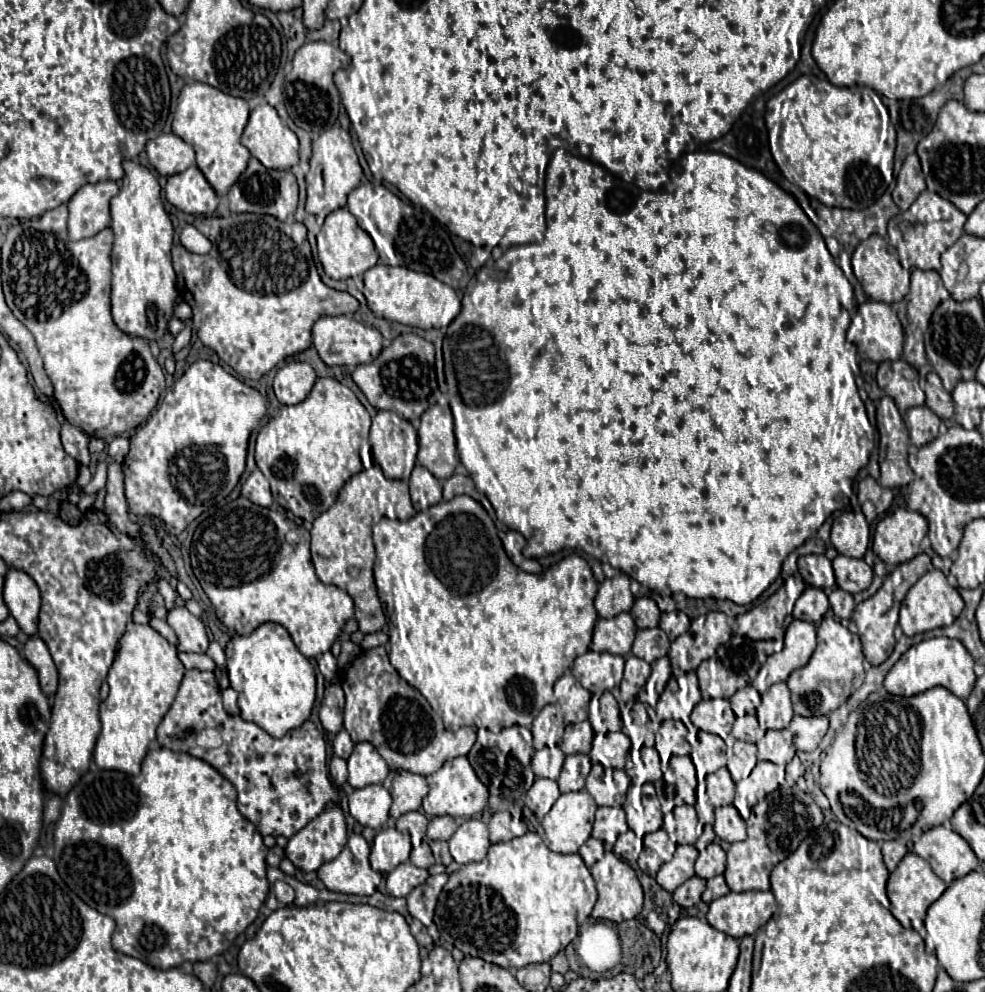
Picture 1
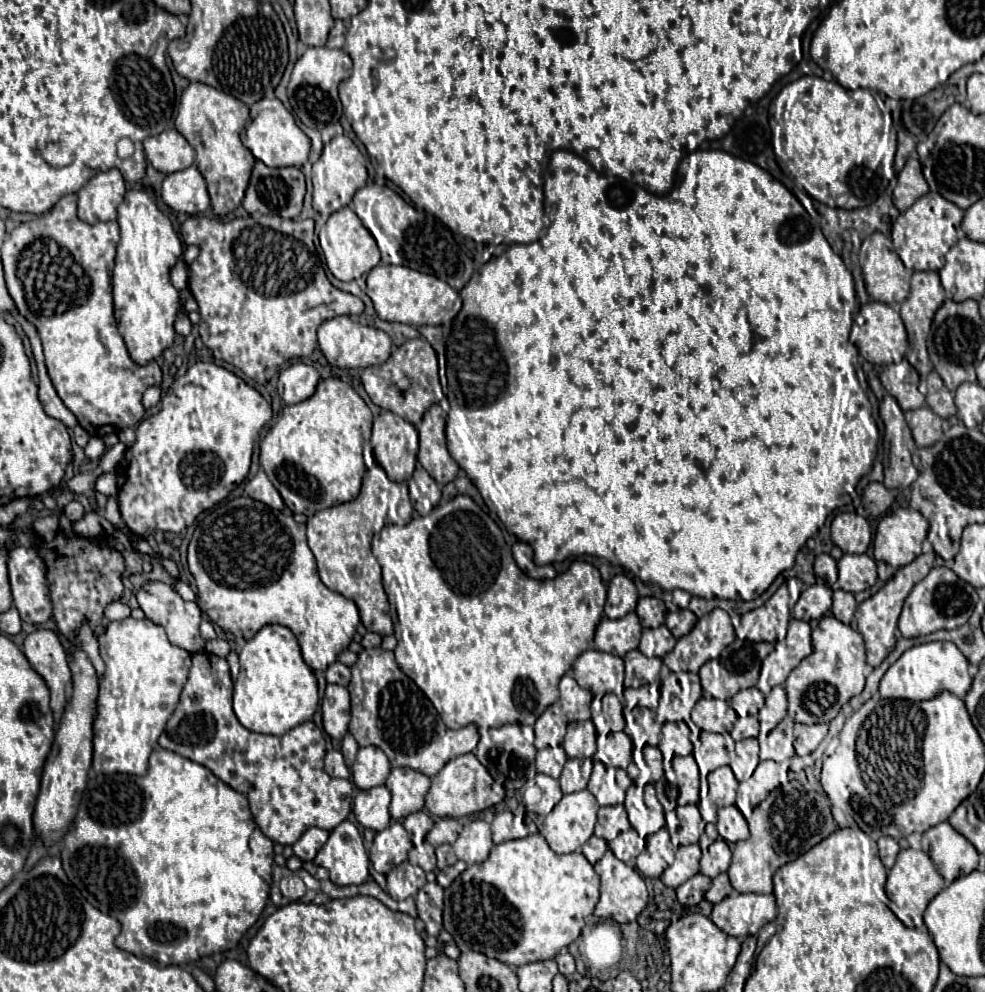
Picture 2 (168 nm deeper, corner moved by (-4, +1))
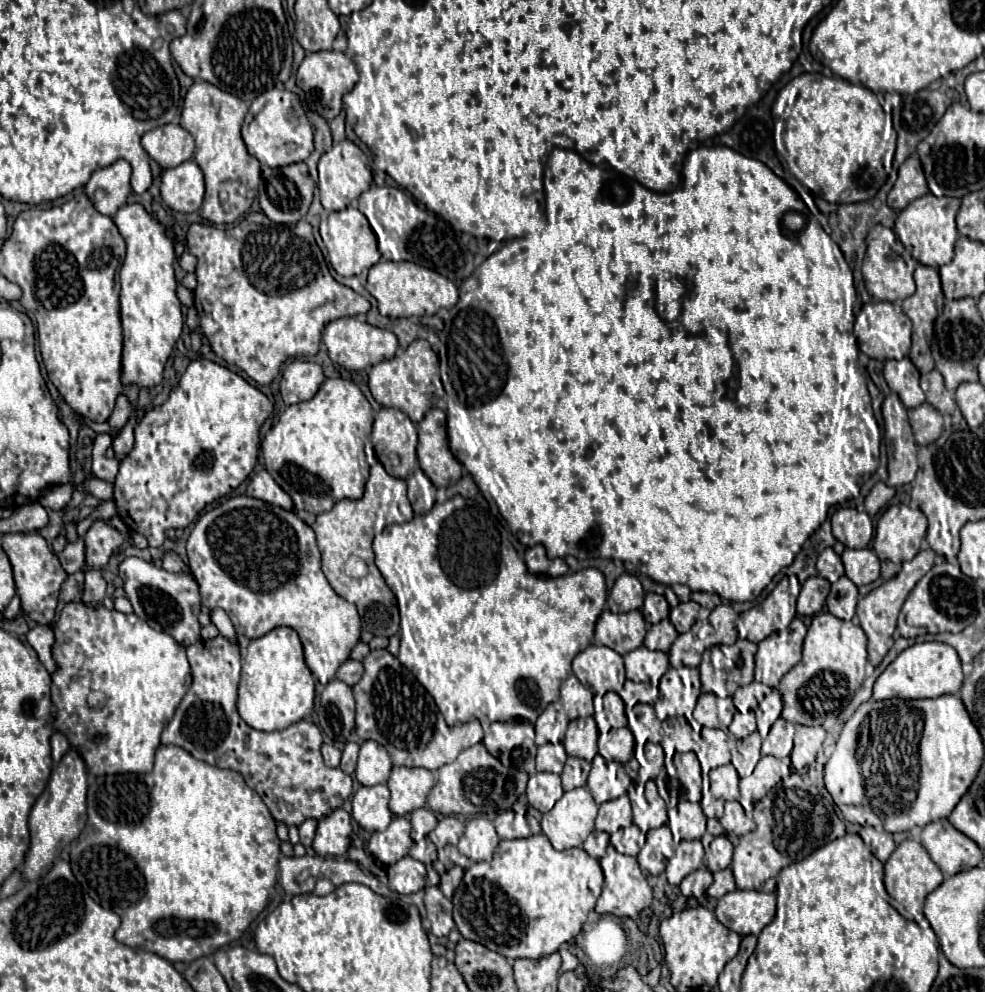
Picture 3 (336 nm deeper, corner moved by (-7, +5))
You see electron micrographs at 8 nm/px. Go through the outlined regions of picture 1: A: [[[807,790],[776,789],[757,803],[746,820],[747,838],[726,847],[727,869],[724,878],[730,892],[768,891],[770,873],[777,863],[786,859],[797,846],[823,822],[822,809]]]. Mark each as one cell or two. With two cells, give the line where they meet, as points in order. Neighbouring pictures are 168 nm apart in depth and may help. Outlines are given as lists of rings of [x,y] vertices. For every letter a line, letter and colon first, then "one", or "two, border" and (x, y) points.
A: one

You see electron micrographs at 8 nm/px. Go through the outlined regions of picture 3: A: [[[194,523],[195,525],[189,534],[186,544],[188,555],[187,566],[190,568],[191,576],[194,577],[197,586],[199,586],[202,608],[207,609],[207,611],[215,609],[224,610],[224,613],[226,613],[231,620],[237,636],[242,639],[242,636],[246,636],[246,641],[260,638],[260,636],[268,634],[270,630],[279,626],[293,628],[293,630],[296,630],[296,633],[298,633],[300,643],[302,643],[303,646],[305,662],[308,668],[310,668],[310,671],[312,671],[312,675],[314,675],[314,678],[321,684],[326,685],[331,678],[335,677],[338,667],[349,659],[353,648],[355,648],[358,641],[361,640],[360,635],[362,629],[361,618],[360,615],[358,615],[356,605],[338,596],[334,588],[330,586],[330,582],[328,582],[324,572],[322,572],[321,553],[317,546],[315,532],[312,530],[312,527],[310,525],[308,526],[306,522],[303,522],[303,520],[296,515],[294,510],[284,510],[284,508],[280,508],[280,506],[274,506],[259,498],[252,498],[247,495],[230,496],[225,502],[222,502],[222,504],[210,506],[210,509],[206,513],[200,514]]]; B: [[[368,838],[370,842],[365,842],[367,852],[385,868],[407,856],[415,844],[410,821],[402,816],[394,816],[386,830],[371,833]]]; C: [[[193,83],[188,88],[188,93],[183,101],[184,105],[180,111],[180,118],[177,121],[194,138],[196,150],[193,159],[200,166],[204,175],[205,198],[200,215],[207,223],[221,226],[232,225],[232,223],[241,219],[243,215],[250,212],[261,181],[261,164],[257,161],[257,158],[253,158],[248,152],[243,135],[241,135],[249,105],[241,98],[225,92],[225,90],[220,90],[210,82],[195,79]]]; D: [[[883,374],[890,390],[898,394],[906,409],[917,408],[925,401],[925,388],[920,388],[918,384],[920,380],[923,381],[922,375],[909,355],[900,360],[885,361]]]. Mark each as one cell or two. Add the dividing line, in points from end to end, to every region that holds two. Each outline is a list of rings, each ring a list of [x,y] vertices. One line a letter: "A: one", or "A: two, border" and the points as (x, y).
A: one
B: one
C: one
D: one

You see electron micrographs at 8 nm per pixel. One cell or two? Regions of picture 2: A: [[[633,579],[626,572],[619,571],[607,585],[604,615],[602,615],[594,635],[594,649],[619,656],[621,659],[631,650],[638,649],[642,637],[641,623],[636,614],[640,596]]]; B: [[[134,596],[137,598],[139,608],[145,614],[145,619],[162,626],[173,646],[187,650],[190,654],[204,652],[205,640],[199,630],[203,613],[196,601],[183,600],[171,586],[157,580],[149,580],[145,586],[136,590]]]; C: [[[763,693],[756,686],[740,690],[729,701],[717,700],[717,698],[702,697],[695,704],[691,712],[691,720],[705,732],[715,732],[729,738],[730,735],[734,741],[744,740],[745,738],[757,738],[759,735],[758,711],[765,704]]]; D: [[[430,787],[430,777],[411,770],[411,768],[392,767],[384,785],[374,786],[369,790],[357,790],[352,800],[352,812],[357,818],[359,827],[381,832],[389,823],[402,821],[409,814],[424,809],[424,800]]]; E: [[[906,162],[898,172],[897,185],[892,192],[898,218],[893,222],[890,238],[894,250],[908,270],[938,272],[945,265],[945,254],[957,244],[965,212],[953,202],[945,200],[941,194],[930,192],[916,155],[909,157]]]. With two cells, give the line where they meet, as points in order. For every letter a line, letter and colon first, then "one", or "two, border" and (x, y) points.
A: two, border (635, 611), (633, 610), (617, 618), (609, 618), (603, 615)
B: one
C: two, border (729, 701), (728, 704), (737, 715), (737, 719), (731, 726), (730, 731)
D: two, border (384, 784), (391, 796), (388, 811), (393, 819)
E: two, border (929, 192), (921, 195), (909, 207), (898, 213)

